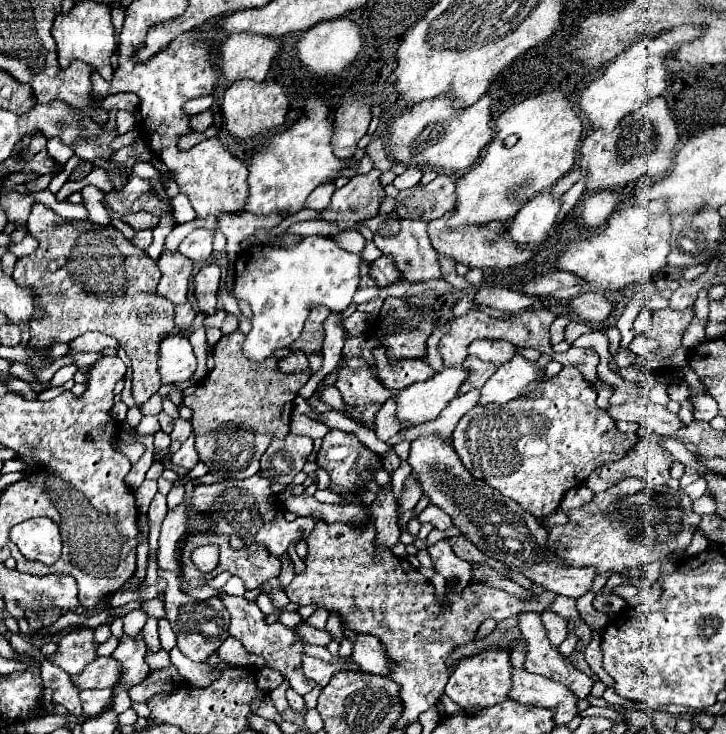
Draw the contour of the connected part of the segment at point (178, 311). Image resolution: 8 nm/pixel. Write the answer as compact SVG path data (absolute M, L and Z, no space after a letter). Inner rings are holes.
M187 301L187 303L183 303L183 305L177 305L175 307L175 325L183 331L183 329L187 329L191 323L193 323L193 319L195 319L195 311L193 311L193 305Z

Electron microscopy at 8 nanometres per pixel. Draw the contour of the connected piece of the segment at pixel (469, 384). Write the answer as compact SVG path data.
M467 357L463 361L463 367L471 371L469 379L463 383L463 387L459 389L459 395L461 393L467 393L469 389L475 389L475 387L483 387L487 377L491 377L495 373L495 369L499 369L497 365L487 365L487 361L479 361L477 357Z

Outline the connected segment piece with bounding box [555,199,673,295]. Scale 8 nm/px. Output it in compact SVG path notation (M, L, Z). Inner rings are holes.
M661 199L615 211L601 235L573 243L555 263L555 267L579 275L587 281L587 285L605 291L607 295L617 293L633 281L645 281L653 277L667 265L667 255L671 251L671 221L673 215L667 209L667 201Z

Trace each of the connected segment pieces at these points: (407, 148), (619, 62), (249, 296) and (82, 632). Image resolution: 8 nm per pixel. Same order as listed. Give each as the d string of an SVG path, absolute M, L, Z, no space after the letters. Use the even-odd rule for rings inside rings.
M483 95L467 109L455 109L447 97L421 101L393 121L387 151L393 159L407 165L433 165L445 171L463 171L477 161L481 149L495 135L491 129L491 105L491 95Z
M681 25L681 27L675 27L671 31L661 33L655 39L641 39L641 41L633 43L627 51L623 51L619 57L615 57L607 65L605 73L597 81L589 83L589 87L581 95L579 109L587 115L591 125L601 127L605 131L613 131L617 127L617 123L627 113L637 111L647 99L653 99L665 91L665 87L667 87L667 83L665 83L665 79L667 79L665 59L679 45L699 37L699 33L703 33L703 29L699 25Z
M311 235L301 239L293 245L251 245L245 251L247 255L241 255L235 263L235 293L239 299L247 301L253 311L253 329L247 333L247 339L243 343L243 355L253 361L263 361L269 355L273 355L275 349L289 347L301 333L305 317L309 315L311 305L325 305L333 313L343 313L351 303L353 295L359 287L359 273L361 273L361 255L349 253L341 249L331 237Z
M85 625L71 629L67 635L61 637L57 645L59 653L51 657L51 661L69 675L81 673L83 667L97 657L97 647L99 647L99 643L95 643L95 629Z

